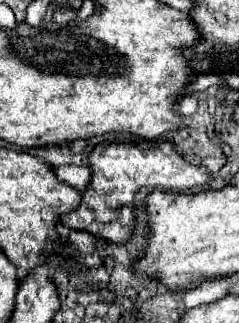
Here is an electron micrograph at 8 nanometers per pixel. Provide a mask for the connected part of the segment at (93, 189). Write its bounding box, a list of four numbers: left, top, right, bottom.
[83,141,208,243]

